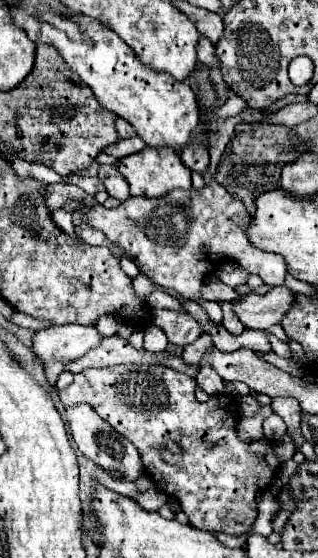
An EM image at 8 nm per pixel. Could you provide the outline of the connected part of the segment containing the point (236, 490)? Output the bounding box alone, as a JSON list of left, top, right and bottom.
[60,365,282,535]

